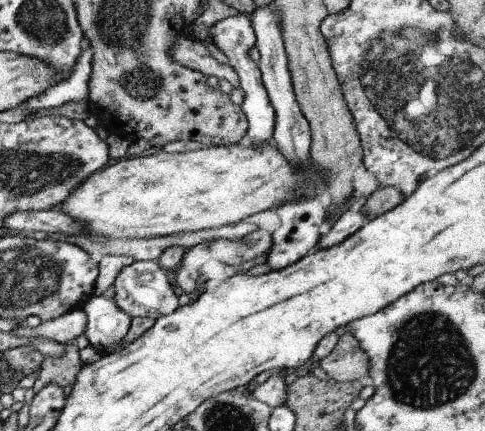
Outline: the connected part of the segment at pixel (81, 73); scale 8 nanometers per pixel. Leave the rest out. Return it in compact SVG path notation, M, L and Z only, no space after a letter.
M85 42L81 48L81 54L73 66L73 72L64 77L63 82L57 82L49 86L45 92L29 98L27 102L20 104L27 110L39 110L39 108L51 108L61 106L67 102L83 102L87 99L88 80L91 72L91 46Z

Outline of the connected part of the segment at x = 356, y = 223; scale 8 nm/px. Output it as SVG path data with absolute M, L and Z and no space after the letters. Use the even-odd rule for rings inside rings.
M344 211L339 216L334 217L334 223L328 225L327 232L320 234L319 242L315 246L316 250L331 248L339 244L345 237L353 234L358 228L361 228L369 220L363 212Z

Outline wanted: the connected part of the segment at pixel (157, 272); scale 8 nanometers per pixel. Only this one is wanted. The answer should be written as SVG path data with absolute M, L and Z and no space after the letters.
M133 261L124 266L117 272L110 287L113 290L113 302L121 312L126 312L129 318L156 319L172 313L183 302L173 293L165 270L156 261Z

